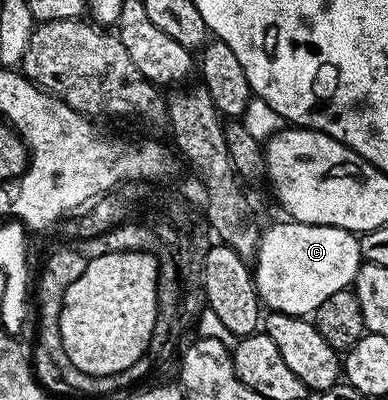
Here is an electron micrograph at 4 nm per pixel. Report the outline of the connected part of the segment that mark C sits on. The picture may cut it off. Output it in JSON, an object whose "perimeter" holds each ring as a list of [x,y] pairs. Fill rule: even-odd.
{"perimeter":[[[284,220],[262,230],[253,260],[254,281],[258,297],[268,310],[307,317],[328,296],[352,286],[363,264],[361,242],[345,228]]]}

